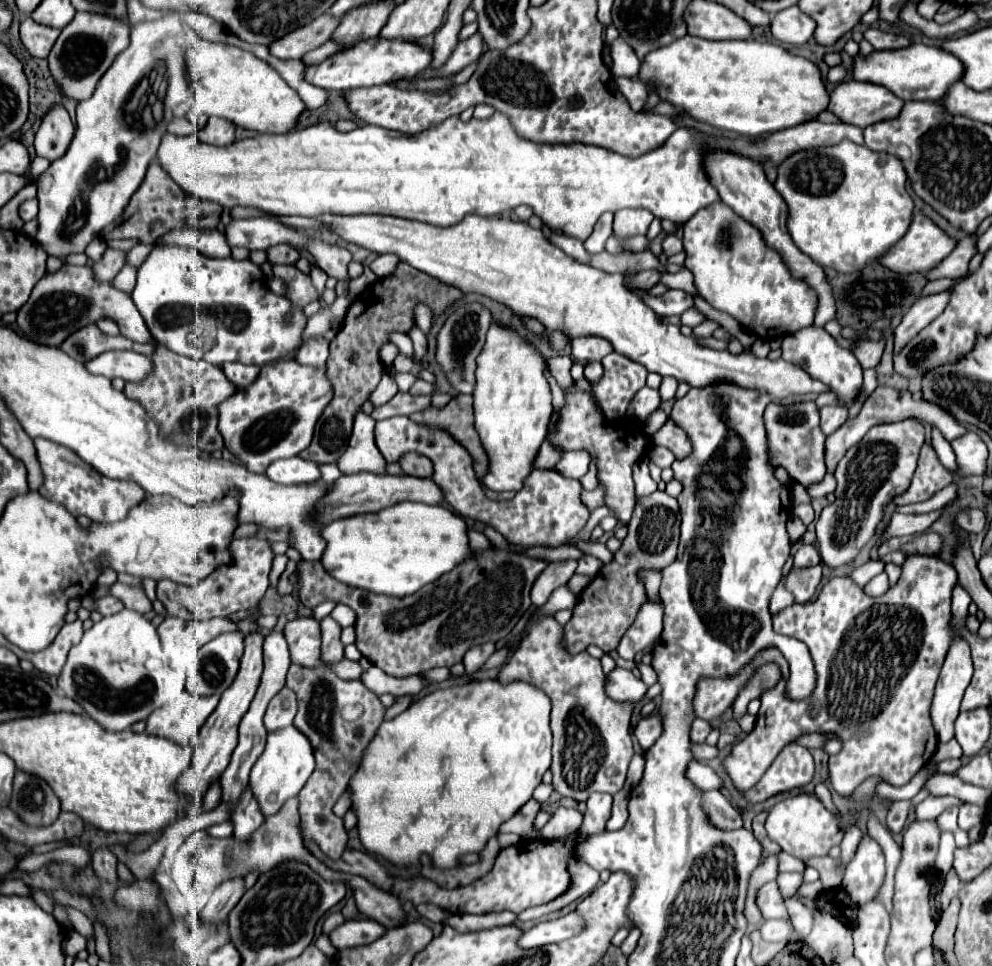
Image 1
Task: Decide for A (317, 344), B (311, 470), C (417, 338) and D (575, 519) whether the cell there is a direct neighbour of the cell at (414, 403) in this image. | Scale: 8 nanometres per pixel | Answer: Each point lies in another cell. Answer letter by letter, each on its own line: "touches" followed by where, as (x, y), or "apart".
A: apart
B: apart
C: apart
D: touches (392, 416)

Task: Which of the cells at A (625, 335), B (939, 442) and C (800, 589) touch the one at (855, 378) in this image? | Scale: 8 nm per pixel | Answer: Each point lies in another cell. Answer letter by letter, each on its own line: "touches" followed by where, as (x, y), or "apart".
A: touches (807, 373)
B: apart
C: apart

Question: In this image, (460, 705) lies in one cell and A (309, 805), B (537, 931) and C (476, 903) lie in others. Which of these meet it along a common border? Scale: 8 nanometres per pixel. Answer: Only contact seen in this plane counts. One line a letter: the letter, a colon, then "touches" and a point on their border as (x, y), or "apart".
A: touches (361, 754)
B: apart
C: touches (371, 853)

